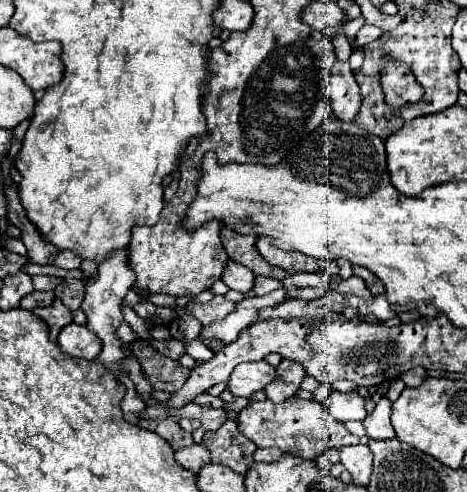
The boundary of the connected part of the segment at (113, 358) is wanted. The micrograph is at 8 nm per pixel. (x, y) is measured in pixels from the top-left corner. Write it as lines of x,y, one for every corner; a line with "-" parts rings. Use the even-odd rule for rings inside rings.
126,248
116,250
106,262
102,262
98,266
98,278
86,286
86,296
84,296
84,302
82,302
82,310
84,310
86,318
88,318
86,326
102,340
102,352
100,352
98,360
108,370
112,370
112,372
118,370
116,366
124,358
124,352
122,352
122,344
124,342
118,338
116,330
124,322
124,316
122,316
122,298
126,296
126,292
130,290
130,286
134,284
134,280
136,280
136,274
132,272
132,268
126,262

